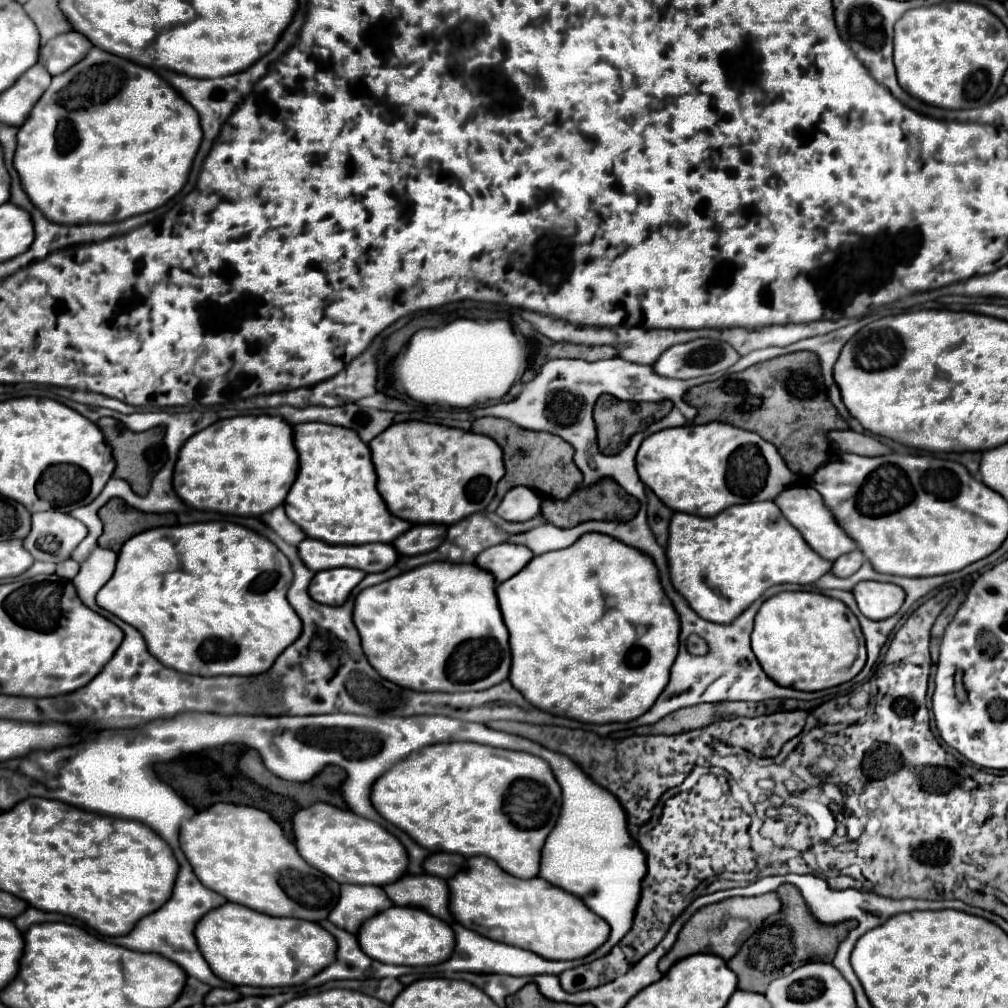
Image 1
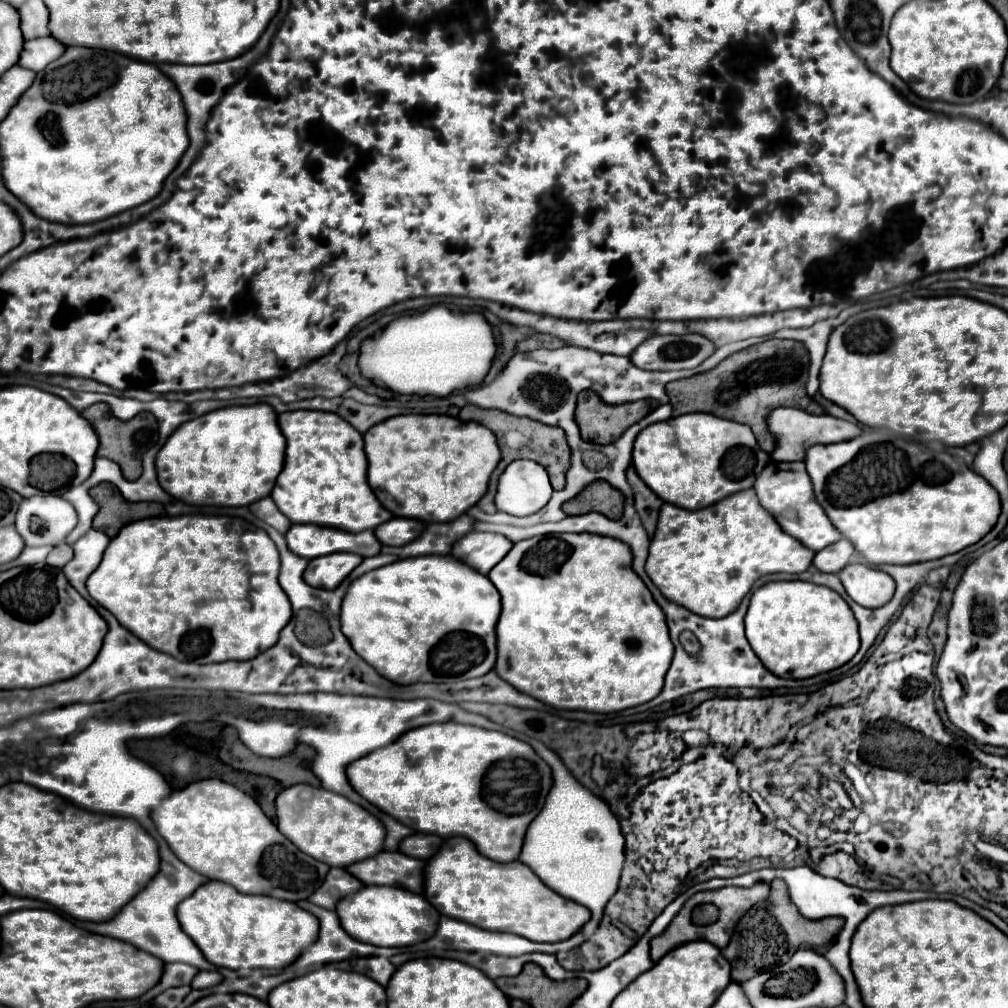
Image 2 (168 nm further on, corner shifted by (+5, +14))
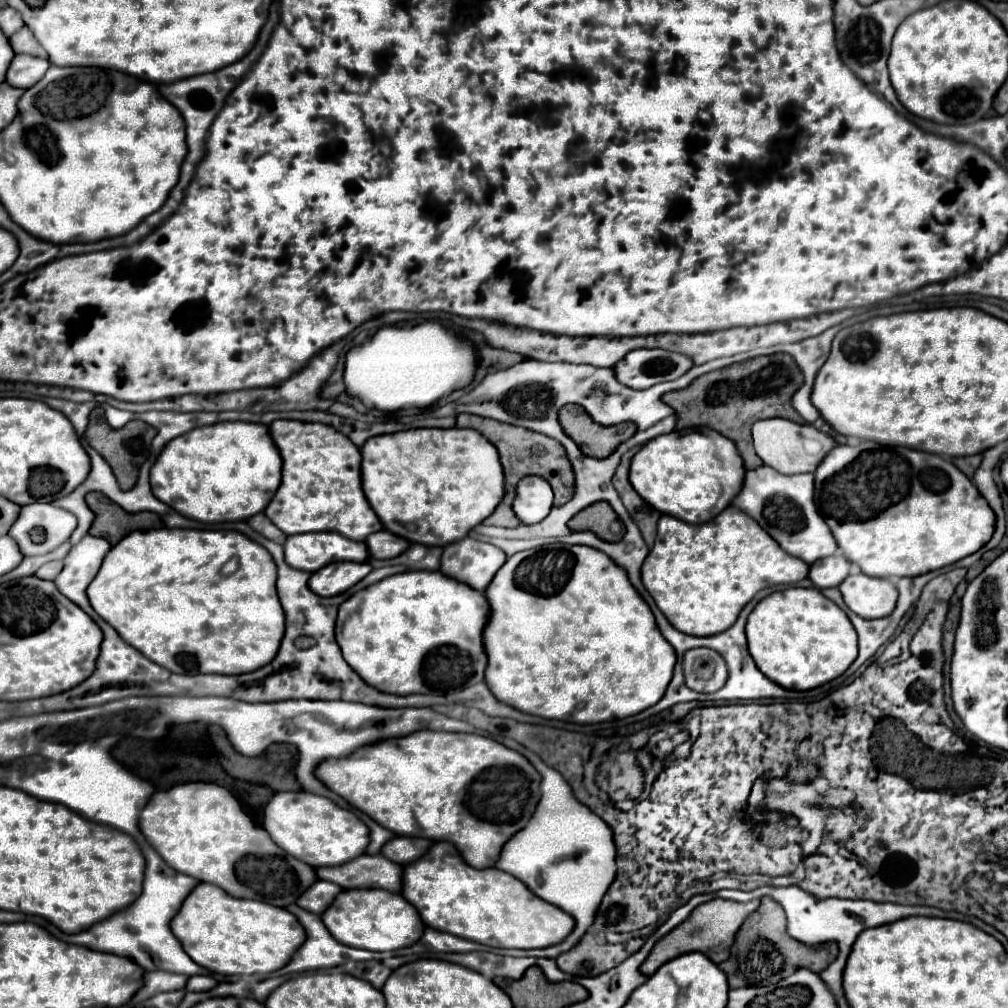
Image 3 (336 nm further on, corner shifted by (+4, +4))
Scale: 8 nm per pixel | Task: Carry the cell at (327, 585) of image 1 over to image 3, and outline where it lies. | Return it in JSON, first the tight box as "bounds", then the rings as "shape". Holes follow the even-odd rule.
{"bounds":[310,561,372,597],"shape":[[[352,561],[330,563],[320,571],[312,573],[310,589],[322,597],[334,597],[354,587],[370,571],[372,571],[372,565],[366,561],[364,563],[352,563]]]}

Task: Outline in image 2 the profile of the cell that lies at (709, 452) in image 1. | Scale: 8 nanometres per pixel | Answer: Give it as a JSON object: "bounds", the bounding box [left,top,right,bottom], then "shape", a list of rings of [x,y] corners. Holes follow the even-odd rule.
{"bounds":[633,413,771,509],"shape":[[[687,413],[687,415],[671,417],[661,423],[653,423],[637,435],[635,445],[633,445],[633,467],[639,473],[639,477],[665,503],[673,503],[685,509],[709,507],[727,495],[733,495],[743,489],[751,489],[753,481],[757,479],[761,469],[765,469],[769,461],[771,461],[771,455],[767,455],[759,447],[751,427],[741,425],[737,421],[719,419],[711,413]]]}

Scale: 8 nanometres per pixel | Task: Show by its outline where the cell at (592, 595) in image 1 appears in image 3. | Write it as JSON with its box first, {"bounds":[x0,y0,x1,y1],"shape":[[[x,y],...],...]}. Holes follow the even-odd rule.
{"bounds":[484,543,676,725],"shape":[[[552,543],[552,545],[520,551],[506,559],[506,563],[494,575],[492,583],[486,587],[484,597],[490,607],[488,623],[484,627],[484,651],[488,655],[488,667],[486,667],[484,681],[500,703],[506,703],[522,713],[536,715],[542,719],[558,719],[558,721],[568,721],[568,723],[578,723],[578,725],[590,725],[590,723],[604,723],[604,721],[636,715],[644,711],[646,707],[656,705],[662,699],[672,679],[672,669],[676,663],[674,649],[670,647],[670,643],[666,643],[666,639],[658,631],[650,607],[644,603],[638,591],[630,585],[626,571],[618,567],[616,563],[612,563],[610,559],[606,559],[602,551],[596,551],[584,545],[564,545],[564,543]]]}

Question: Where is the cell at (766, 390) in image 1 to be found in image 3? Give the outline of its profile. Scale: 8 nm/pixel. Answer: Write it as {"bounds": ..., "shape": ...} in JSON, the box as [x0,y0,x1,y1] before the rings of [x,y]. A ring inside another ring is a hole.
{"bounds":[662,353,804,469],"shape":[[[774,353],[768,357],[754,357],[754,363],[750,363],[748,359],[718,371],[710,371],[694,379],[686,389],[662,395],[662,401],[674,407],[678,431],[694,427],[718,429],[718,433],[734,441],[746,469],[756,469],[758,465],[762,465],[762,461],[754,453],[750,427],[756,421],[768,417],[784,417],[796,423],[804,423],[804,419],[798,413],[794,413],[794,407],[790,405],[790,397],[800,385],[802,385],[802,371],[798,369],[796,361],[786,353]]]}

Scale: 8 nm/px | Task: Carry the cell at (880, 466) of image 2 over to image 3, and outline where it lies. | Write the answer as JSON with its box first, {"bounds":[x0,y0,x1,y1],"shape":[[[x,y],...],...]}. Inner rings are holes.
{"bounds":[816,441,996,577],"shape":[[[862,441],[854,447],[850,445],[838,445],[836,449],[832,449],[826,459],[822,461],[822,465],[816,469],[816,505],[826,521],[826,525],[830,527],[838,547],[842,549],[844,557],[852,563],[856,563],[864,575],[868,577],[916,577],[934,569],[942,569],[946,565],[952,565],[972,553],[976,553],[980,547],[984,547],[992,533],[994,533],[994,525],[996,525],[996,517],[994,511],[988,507],[986,499],[982,499],[982,495],[978,495],[978,489],[974,487],[974,483],[946,457],[934,455],[934,453],[924,453],[924,451],[916,451],[916,449],[906,449],[906,447],[884,447],[878,445],[874,441]]]}

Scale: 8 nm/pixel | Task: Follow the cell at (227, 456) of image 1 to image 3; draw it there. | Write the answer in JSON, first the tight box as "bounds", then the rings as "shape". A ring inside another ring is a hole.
{"bounds":[150,421,282,523],"shape":[[[224,421],[208,427],[196,427],[182,437],[172,439],[150,469],[150,485],[156,499],[170,505],[176,513],[202,521],[202,523],[230,523],[246,521],[252,515],[266,509],[266,503],[274,497],[274,491],[280,483],[282,459],[270,439],[268,427],[260,423],[244,421]]]}

